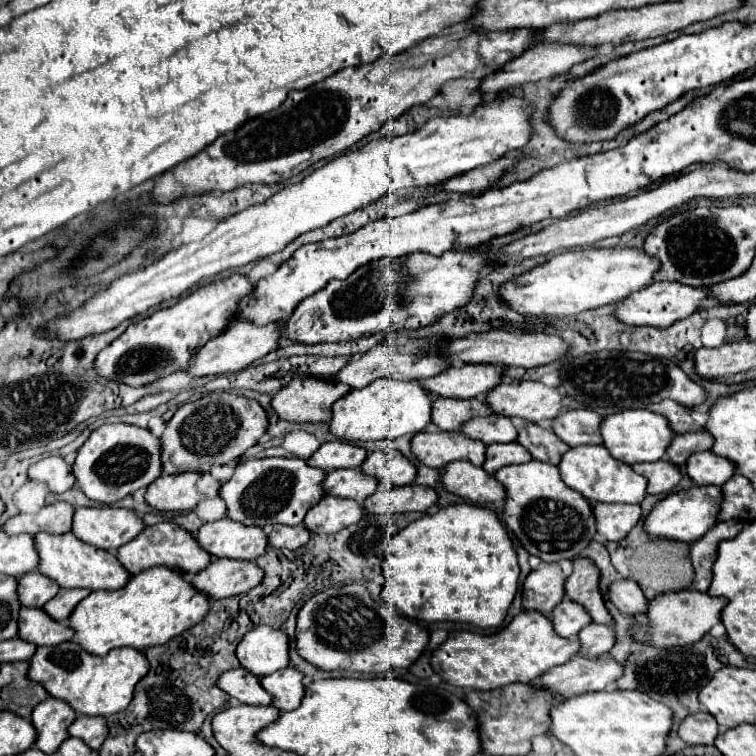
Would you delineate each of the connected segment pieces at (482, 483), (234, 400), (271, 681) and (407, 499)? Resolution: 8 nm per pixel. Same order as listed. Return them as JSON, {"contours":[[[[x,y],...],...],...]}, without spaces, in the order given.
{"contours":[[[[450,462],[442,468],[440,482],[448,492],[474,504],[504,502],[504,488],[494,480],[494,476],[470,462]]],[[[218,392],[206,394],[176,410],[160,436],[160,462],[164,474],[208,472],[214,464],[230,464],[240,458],[266,432],[266,412],[256,400]]],[[[286,666],[284,670],[278,670],[276,674],[260,678],[260,684],[268,694],[272,694],[272,704],[280,712],[288,712],[300,706],[304,698],[304,686],[302,686],[302,672],[298,672],[292,666]]],[[[400,486],[388,492],[376,492],[364,500],[366,514],[400,514],[400,512],[426,512],[436,504],[438,496],[428,486]]]]}

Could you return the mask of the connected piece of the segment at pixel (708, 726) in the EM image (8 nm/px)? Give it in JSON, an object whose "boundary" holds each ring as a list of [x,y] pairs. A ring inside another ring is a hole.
{"boundary":[[[696,712],[680,722],[678,736],[686,744],[714,744],[718,736],[718,724],[708,712]]]}

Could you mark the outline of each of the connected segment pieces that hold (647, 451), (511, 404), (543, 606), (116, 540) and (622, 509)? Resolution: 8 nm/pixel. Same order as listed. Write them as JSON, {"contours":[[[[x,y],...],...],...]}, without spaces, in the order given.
{"contours":[[[[630,408],[630,410],[606,416],[600,422],[600,432],[602,432],[602,446],[606,450],[610,450],[610,456],[620,462],[626,462],[628,466],[632,466],[636,462],[660,460],[666,454],[666,448],[674,436],[666,418],[662,418],[660,414],[654,414],[650,410],[644,410],[644,408]]],[[[500,382],[486,394],[484,402],[488,402],[494,414],[528,422],[552,420],[562,408],[558,390],[542,382]]],[[[542,562],[528,574],[522,586],[524,610],[536,610],[548,614],[564,598],[564,580],[558,564]]],[[[116,506],[76,508],[72,518],[72,534],[84,544],[116,552],[144,528],[132,510]]],[[[596,502],[592,506],[596,518],[596,530],[604,540],[620,540],[628,534],[640,520],[638,504],[604,504]]]]}

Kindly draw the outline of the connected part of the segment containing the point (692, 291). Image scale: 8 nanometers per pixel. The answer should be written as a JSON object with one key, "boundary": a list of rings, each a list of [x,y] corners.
{"boundary":[[[652,282],[644,290],[632,292],[628,298],[616,304],[616,318],[628,326],[656,326],[656,328],[668,328],[680,318],[686,318],[698,310],[698,302],[706,298],[704,288],[684,286],[678,282]]]}

